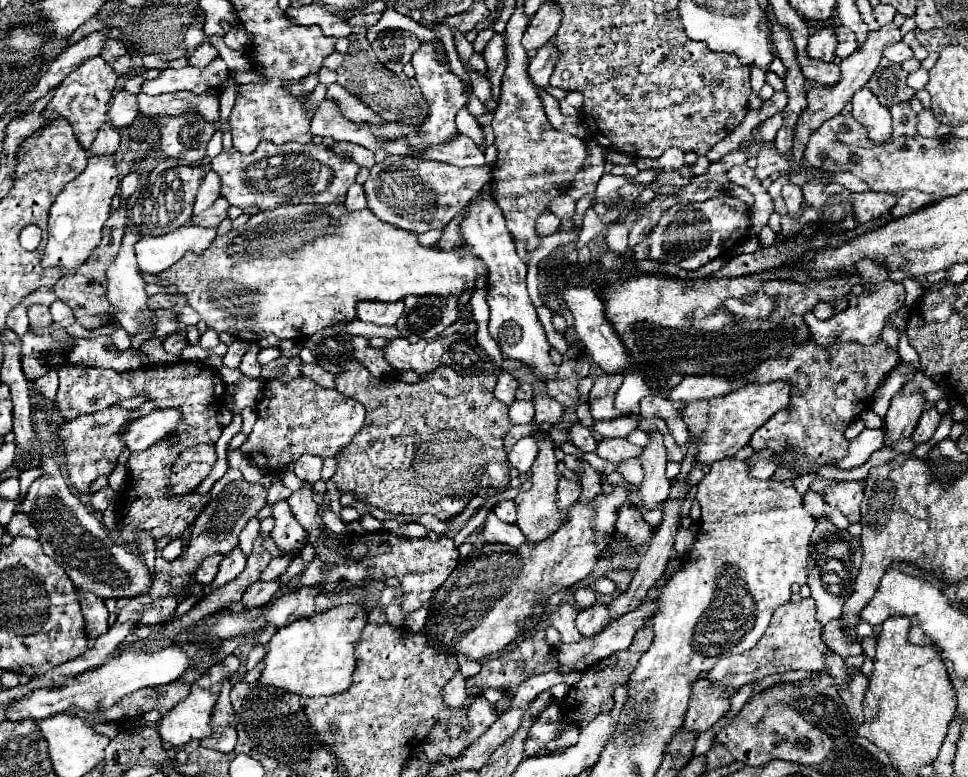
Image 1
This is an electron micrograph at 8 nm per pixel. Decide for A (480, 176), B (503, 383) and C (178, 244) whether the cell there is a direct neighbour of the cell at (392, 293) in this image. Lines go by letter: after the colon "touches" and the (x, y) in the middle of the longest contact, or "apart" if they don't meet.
A: touches (389, 223)
B: apart
C: touches (185, 254)

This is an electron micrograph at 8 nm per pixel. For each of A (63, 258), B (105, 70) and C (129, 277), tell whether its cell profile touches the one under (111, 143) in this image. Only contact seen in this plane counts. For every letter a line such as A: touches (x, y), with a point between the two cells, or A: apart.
A: touches (101, 153)
B: touches (96, 135)
C: apart

